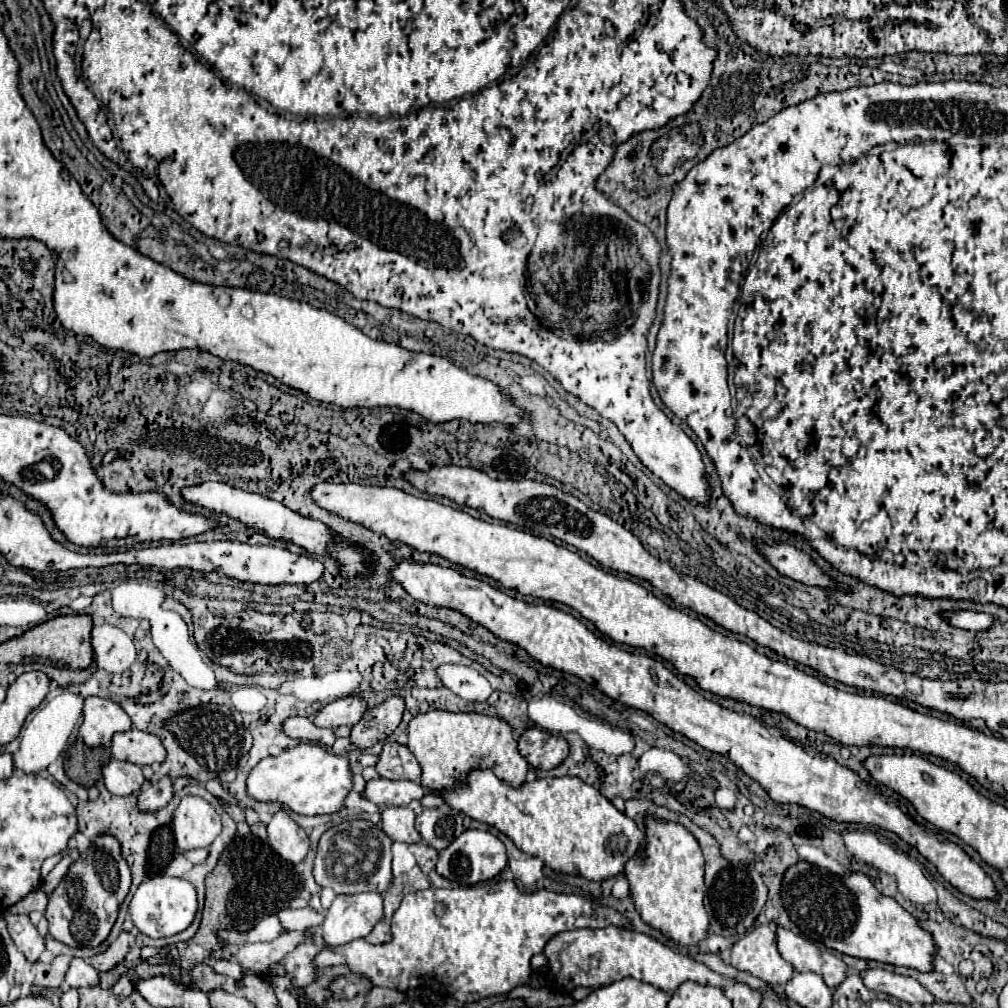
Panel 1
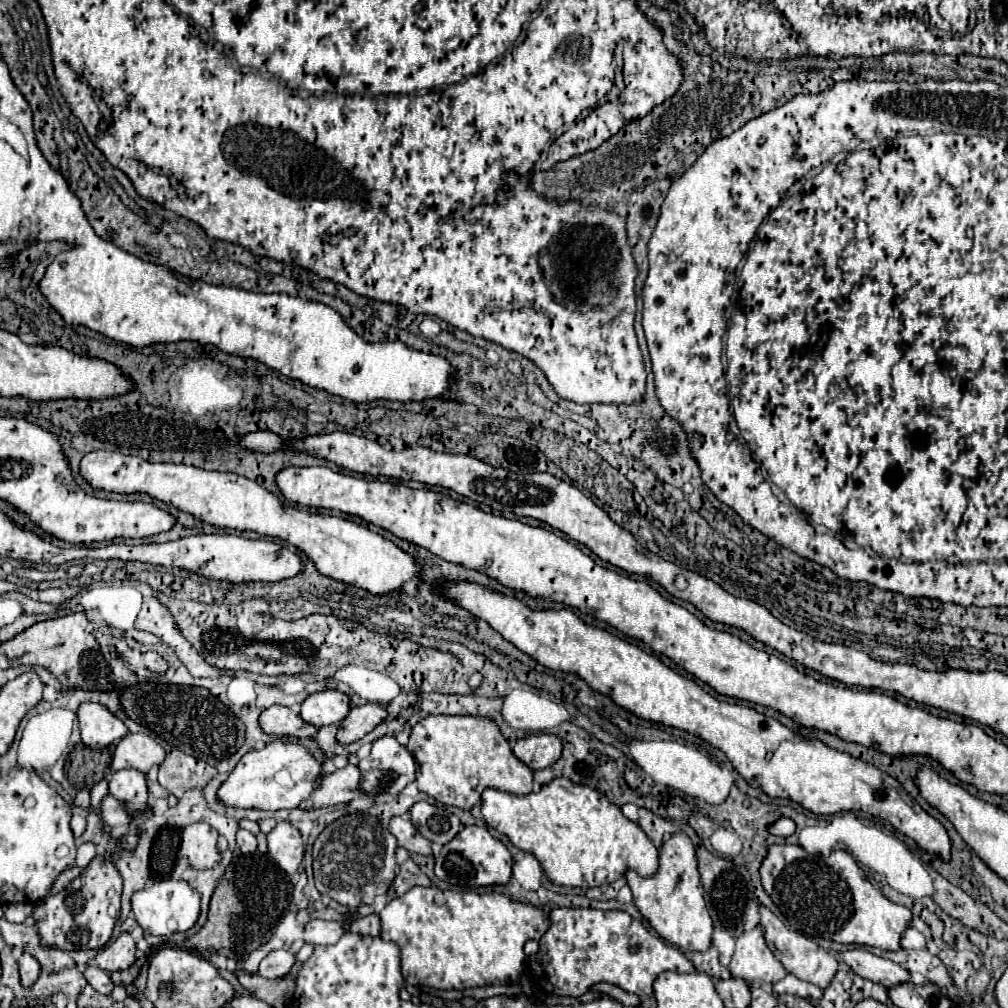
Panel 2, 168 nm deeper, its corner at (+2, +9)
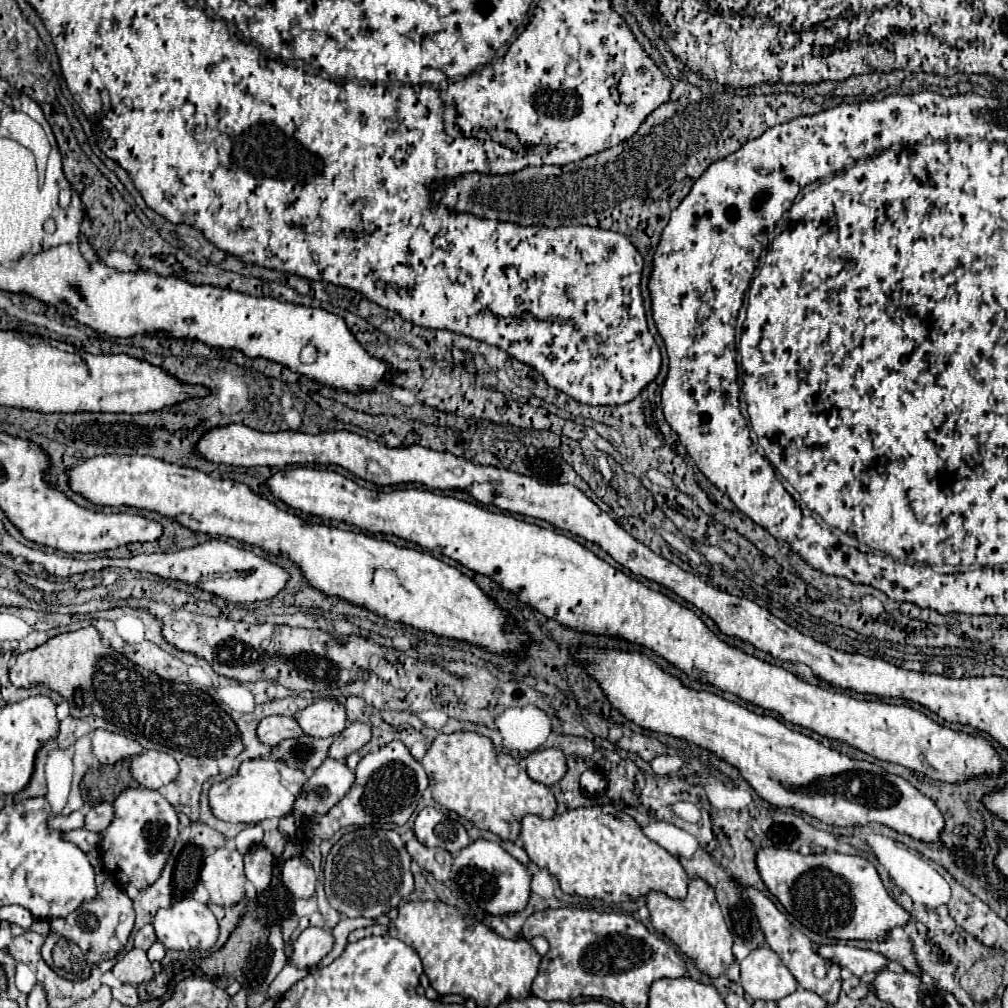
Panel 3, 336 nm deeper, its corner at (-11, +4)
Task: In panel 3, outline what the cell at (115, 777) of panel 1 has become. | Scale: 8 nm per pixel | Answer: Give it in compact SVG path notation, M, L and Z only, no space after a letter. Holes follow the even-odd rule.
M125 789L113 803L115 819L101 833L101 861L111 879L123 887L133 885L135 889L149 887L161 873L171 847L177 839L177 813L173 805L155 789Z

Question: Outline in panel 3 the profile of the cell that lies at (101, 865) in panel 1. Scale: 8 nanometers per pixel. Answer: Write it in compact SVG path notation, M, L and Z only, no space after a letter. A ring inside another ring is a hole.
M107 879L103 883L103 889L99 891L99 895L93 901L85 901L71 915L51 921L51 933L47 935L47 941L43 945L43 959L51 965L51 951L57 943L57 939L67 937L69 941L73 941L81 947L87 969L91 969L93 965L101 963L103 959L113 959L125 947L129 933L133 929L133 923L135 923L133 901L129 899L123 885L117 885L117 881Z

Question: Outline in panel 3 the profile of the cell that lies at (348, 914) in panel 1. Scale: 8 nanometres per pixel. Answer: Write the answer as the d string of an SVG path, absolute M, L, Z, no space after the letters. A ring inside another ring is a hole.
M309 927L293 941L293 959L291 963L307 969L317 965L329 951L333 949L333 933L331 929Z

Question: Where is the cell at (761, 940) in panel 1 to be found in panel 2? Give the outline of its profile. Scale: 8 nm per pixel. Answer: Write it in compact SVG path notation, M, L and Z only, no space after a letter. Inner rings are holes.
M756 926L750 932L744 932L736 940L736 952L730 960L730 974L734 978L742 978L746 984L774 984L786 976L784 966L776 960L776 956L770 952L770 948L764 944L764 932L760 926Z

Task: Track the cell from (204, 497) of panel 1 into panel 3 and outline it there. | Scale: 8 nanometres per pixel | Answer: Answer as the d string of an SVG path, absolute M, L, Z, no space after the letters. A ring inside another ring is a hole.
M101 455L85 459L69 471L69 483L73 491L95 505L129 505L157 511L191 531L211 537L233 537L269 553L285 551L315 589L363 605L391 621L401 621L441 637L463 639L493 653L521 653L521 643L527 639L527 635L513 627L513 619L455 567L429 553L397 547L391 541L375 539L365 533L343 531L331 525L311 525L299 515L279 509L245 483L213 479L199 469L139 455Z

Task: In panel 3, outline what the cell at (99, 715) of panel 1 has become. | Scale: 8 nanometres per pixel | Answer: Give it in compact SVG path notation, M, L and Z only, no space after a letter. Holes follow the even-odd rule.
M95 729L91 737L93 737L93 753L99 759L99 763L117 763L125 757L135 757L143 751L143 747L137 741L125 735L111 733L107 729Z

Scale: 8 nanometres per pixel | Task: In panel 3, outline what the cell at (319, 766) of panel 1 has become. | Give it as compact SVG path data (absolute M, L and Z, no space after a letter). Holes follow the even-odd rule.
M261 757L241 763L239 773L225 781L215 783L209 789L209 803L213 815L221 821L231 823L261 823L265 819L281 819L293 811L293 801L301 797L301 789L307 781L307 775L301 769L285 765L281 759Z

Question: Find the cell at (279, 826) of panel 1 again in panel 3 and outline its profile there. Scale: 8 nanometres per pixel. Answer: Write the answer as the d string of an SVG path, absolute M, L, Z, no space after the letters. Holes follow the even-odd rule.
M303 855L287 859L285 865L283 865L281 875L283 875L283 881L285 881L287 889L295 897L303 897L303 899L313 897L317 877L315 877L315 871L313 871L309 859L305 859Z

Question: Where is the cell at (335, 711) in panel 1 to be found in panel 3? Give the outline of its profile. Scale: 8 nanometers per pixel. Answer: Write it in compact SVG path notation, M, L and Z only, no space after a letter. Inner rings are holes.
M321 699L297 715L297 723L311 737L333 737L347 727L345 705L335 699Z

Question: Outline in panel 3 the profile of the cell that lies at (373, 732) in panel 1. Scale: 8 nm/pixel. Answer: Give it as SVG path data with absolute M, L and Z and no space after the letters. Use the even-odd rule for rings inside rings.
M355 721L351 723L343 733L339 733L329 749L329 757L333 759L345 759L349 757L351 753L359 751L365 743L369 743L371 739L371 729L369 725L361 723L361 721Z

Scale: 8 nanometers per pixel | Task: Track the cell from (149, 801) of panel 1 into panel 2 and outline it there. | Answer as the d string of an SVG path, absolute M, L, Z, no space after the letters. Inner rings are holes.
M106 796L100 804L100 820L104 824L104 828L124 828L130 822L128 812L124 812L122 804L114 798L114 796Z

